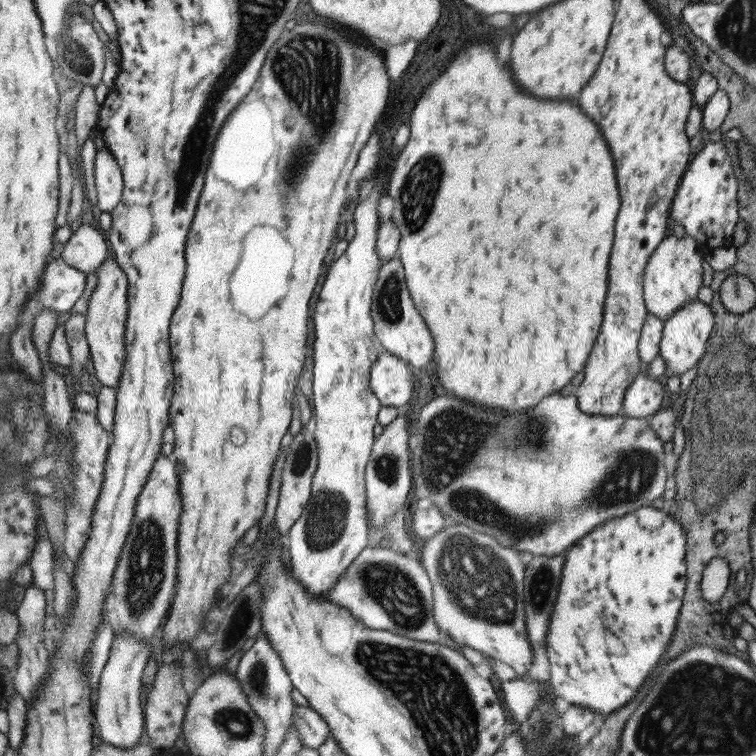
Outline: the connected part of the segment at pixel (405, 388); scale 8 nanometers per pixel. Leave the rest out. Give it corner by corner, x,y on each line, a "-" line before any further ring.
385,351
371,363
368,387
380,406
397,409
411,398
411,391
419,380
421,375
411,365

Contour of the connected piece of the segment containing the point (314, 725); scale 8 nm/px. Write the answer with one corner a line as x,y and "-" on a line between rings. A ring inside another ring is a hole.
294,705
292,725
303,747
316,749
330,734
327,723
311,708

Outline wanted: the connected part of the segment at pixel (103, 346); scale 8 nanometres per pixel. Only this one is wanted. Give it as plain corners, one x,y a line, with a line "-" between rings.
110,255
104,258
94,273
97,276
97,283
87,302
84,335
97,380
102,386
115,389
124,359
124,324
127,314
126,276

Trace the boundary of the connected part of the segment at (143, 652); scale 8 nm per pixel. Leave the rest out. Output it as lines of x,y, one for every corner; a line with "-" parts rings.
117,634
113,636
113,642
99,675
96,698
93,704
94,724
98,737
107,744
120,749
128,749
135,746
143,732
144,718
141,710
141,671
145,668
151,644
139,642
131,634

